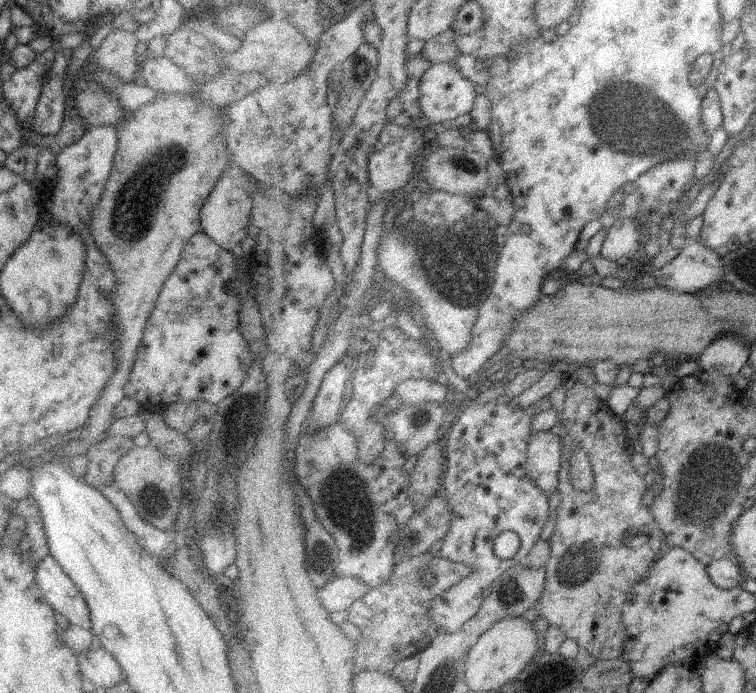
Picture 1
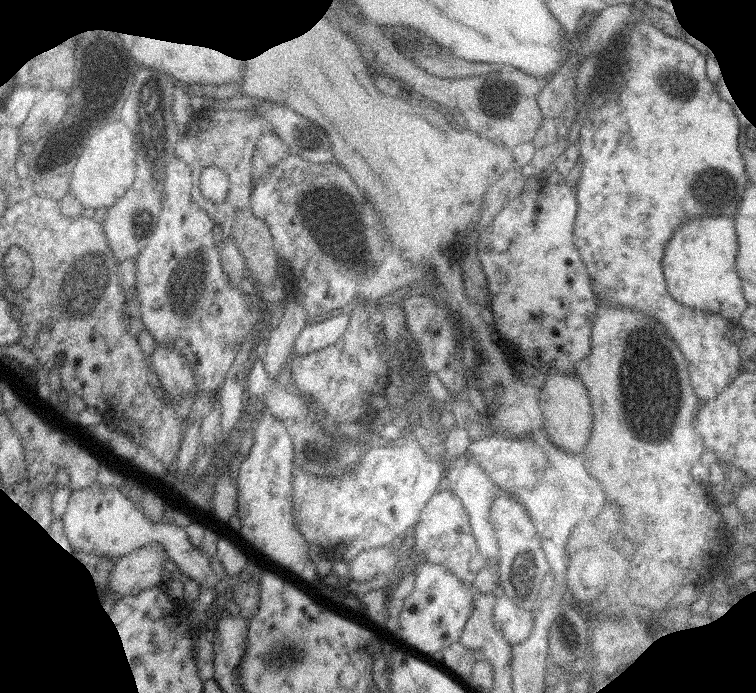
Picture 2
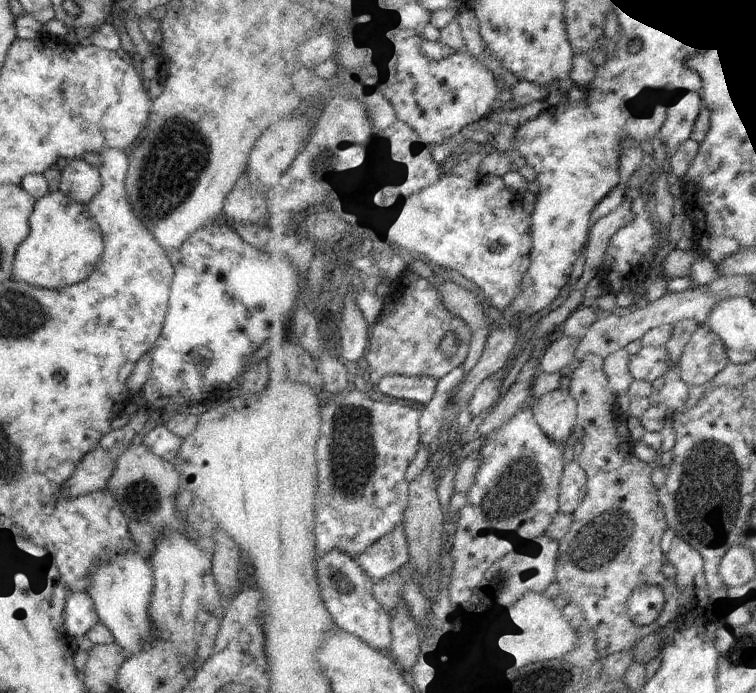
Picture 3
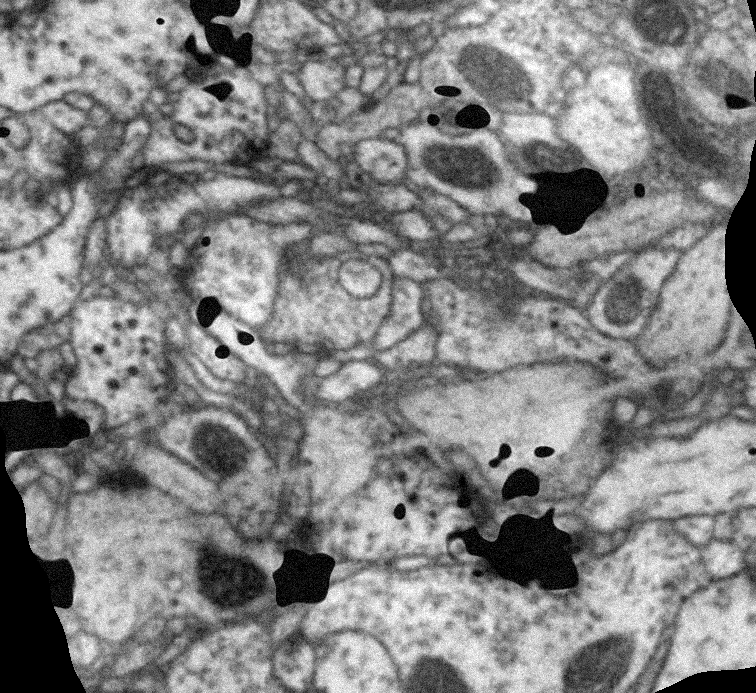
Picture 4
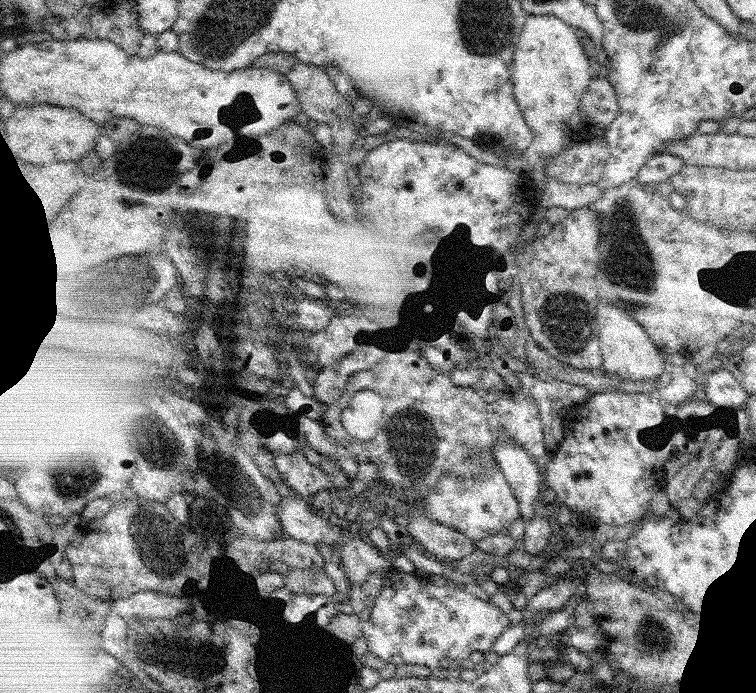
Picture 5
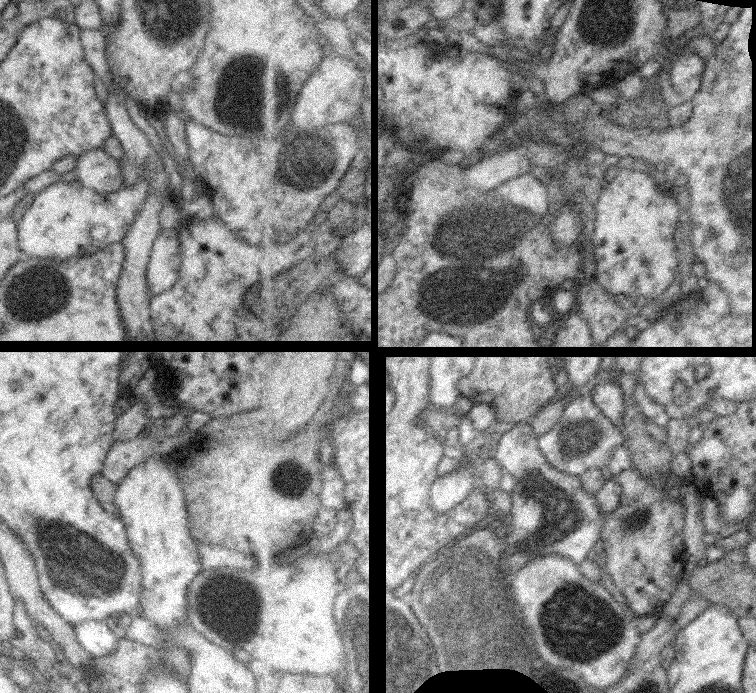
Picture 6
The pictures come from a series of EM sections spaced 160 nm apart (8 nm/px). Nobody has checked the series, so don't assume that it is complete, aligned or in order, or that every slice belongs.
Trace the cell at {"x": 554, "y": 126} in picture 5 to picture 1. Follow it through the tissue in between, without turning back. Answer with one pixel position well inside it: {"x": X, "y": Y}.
{"x": 40, "y": 282}

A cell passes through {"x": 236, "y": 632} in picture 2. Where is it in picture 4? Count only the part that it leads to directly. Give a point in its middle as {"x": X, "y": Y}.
{"x": 60, "y": 113}

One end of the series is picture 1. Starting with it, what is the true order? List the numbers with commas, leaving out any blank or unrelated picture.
1, 2, 3, 4, 5, 6

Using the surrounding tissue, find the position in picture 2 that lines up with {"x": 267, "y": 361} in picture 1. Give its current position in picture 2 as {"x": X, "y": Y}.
{"x": 463, "y": 283}

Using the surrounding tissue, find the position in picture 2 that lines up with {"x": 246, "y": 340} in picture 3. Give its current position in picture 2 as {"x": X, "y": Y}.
{"x": 493, "y": 290}

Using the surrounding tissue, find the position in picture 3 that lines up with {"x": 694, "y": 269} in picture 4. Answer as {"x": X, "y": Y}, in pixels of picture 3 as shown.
{"x": 370, "y": 672}

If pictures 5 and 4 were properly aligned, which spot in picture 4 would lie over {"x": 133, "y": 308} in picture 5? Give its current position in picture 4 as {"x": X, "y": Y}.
{"x": 614, "y": 272}

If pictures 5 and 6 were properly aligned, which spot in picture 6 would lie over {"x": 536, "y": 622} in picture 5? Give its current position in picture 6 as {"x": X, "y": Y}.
{"x": 613, "y": 137}

